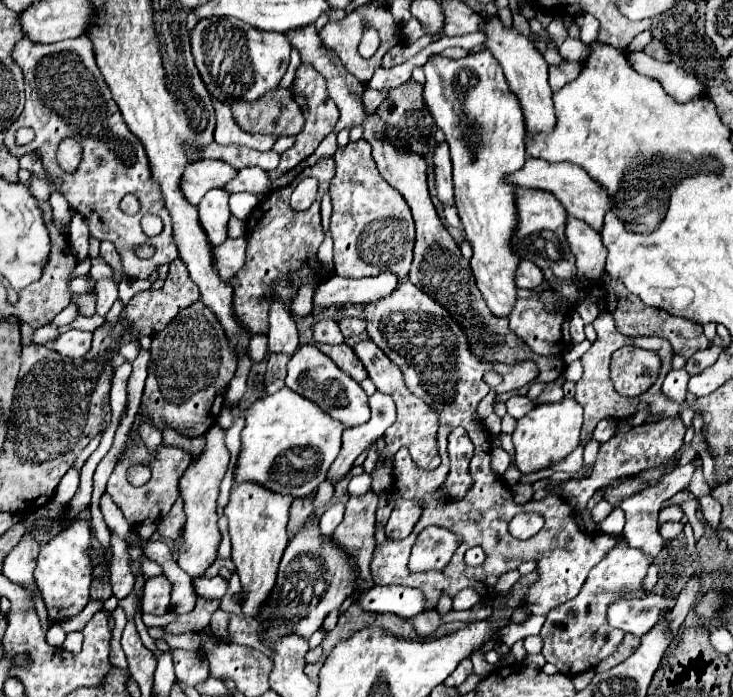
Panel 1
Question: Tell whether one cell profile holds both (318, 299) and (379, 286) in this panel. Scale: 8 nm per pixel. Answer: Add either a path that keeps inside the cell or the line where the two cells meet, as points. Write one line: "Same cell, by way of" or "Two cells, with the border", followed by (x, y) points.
Same cell, by way of (348, 294)

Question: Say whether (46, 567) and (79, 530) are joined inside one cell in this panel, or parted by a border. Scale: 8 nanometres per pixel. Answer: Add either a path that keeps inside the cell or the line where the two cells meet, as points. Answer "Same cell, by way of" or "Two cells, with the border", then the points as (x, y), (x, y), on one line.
Same cell, by way of (65, 550)

